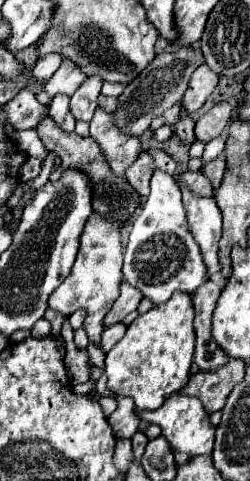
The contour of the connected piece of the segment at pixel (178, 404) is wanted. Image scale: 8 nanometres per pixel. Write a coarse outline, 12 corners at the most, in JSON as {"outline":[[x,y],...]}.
{"outline":[[172,394],[142,412],[172,450],[210,454],[214,426],[202,402]]}

